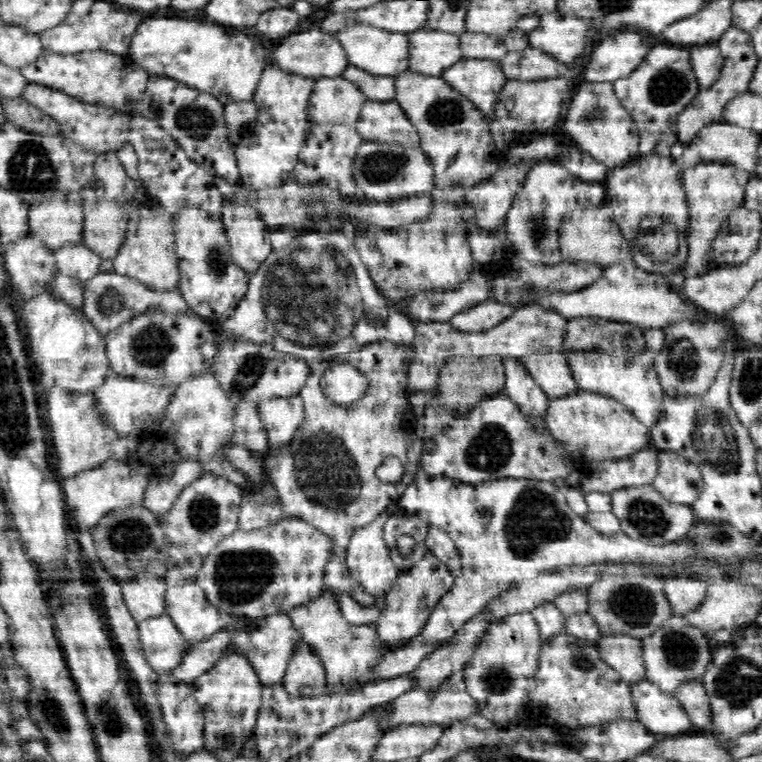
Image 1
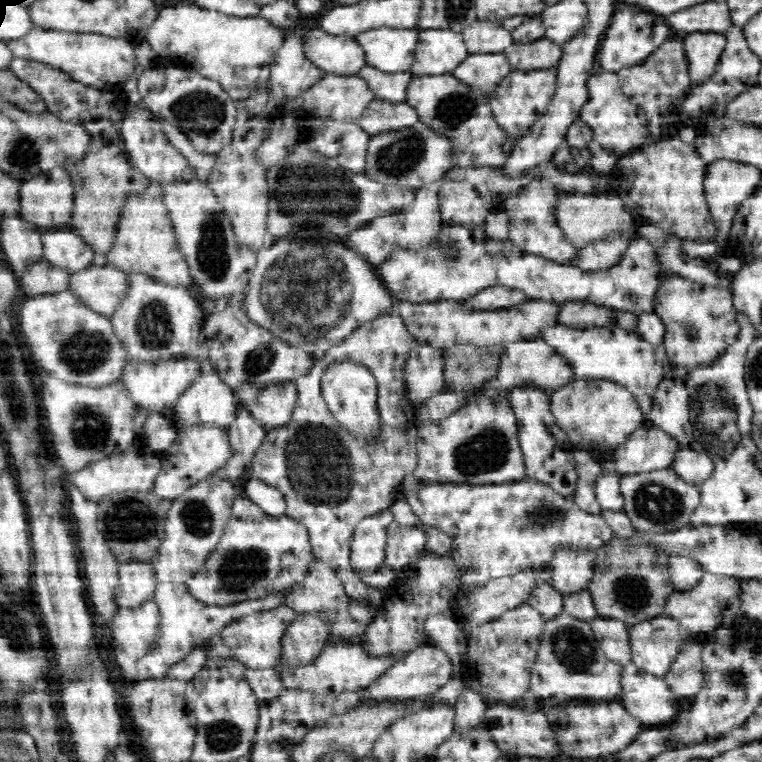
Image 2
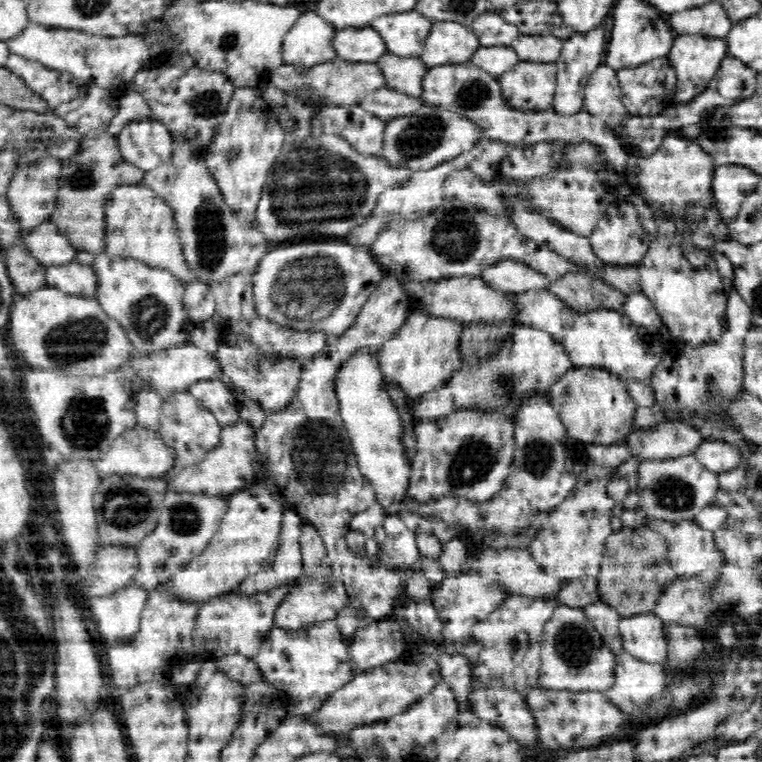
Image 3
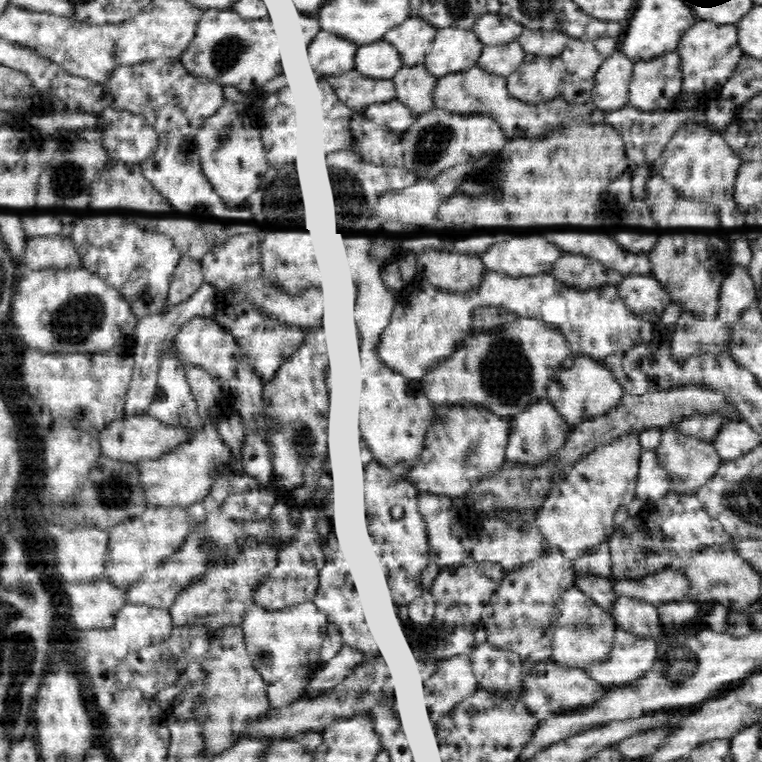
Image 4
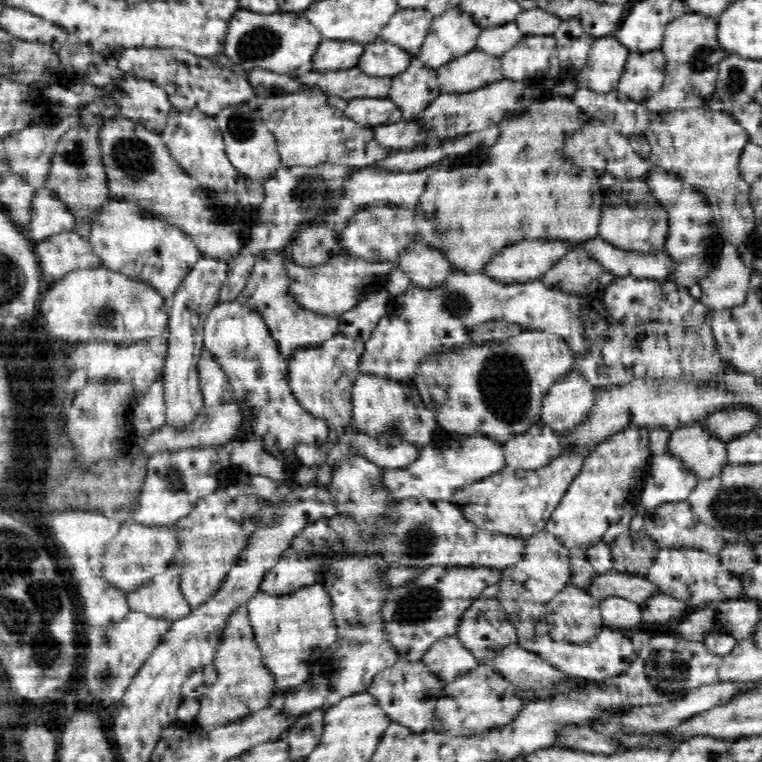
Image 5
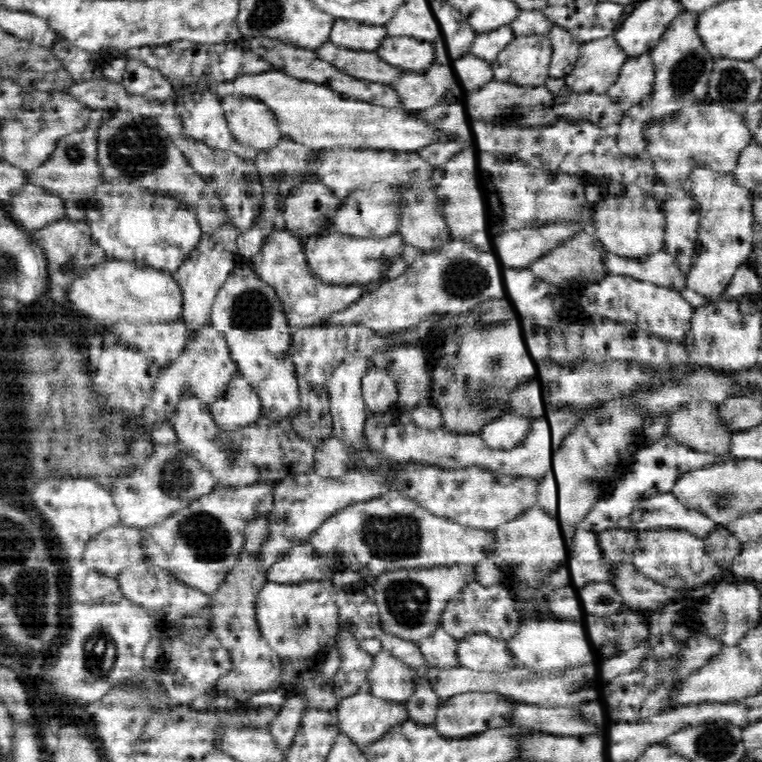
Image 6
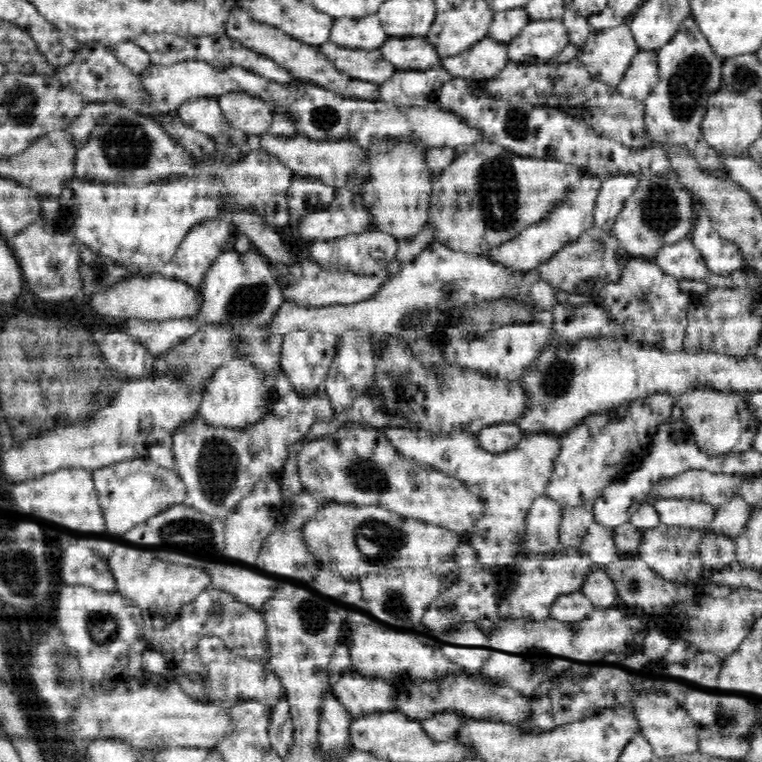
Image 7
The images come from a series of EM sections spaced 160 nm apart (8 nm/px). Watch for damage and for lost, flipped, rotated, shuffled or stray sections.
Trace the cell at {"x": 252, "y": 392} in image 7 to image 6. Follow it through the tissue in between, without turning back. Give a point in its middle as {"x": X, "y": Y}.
{"x": 242, "y": 405}

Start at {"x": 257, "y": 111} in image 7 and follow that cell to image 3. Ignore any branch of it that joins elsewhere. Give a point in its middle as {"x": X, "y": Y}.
{"x": 248, "y": 144}

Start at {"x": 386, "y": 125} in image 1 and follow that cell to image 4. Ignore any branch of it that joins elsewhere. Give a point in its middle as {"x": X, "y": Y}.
{"x": 393, "y": 116}

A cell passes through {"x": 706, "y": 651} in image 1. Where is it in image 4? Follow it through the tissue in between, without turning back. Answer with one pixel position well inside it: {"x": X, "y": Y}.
{"x": 642, "y": 619}

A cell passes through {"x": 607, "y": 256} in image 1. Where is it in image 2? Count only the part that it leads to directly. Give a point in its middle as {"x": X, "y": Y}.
{"x": 591, "y": 217}

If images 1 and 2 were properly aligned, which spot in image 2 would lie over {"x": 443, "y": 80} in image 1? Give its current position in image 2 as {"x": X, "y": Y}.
{"x": 447, "y": 81}

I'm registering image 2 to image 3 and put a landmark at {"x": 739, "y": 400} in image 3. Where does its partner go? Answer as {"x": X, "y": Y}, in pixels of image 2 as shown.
{"x": 736, "y": 404}

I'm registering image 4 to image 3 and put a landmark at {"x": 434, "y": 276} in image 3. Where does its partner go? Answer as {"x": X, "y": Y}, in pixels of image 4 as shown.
{"x": 436, "y": 268}

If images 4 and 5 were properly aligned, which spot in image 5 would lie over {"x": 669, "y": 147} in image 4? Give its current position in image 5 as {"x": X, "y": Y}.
{"x": 661, "y": 137}

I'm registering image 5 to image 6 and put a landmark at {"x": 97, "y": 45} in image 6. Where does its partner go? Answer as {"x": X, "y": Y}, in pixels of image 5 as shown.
{"x": 95, "y": 35}

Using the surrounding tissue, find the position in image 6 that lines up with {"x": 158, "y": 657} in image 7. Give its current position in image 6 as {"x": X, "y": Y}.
{"x": 159, "y": 659}

